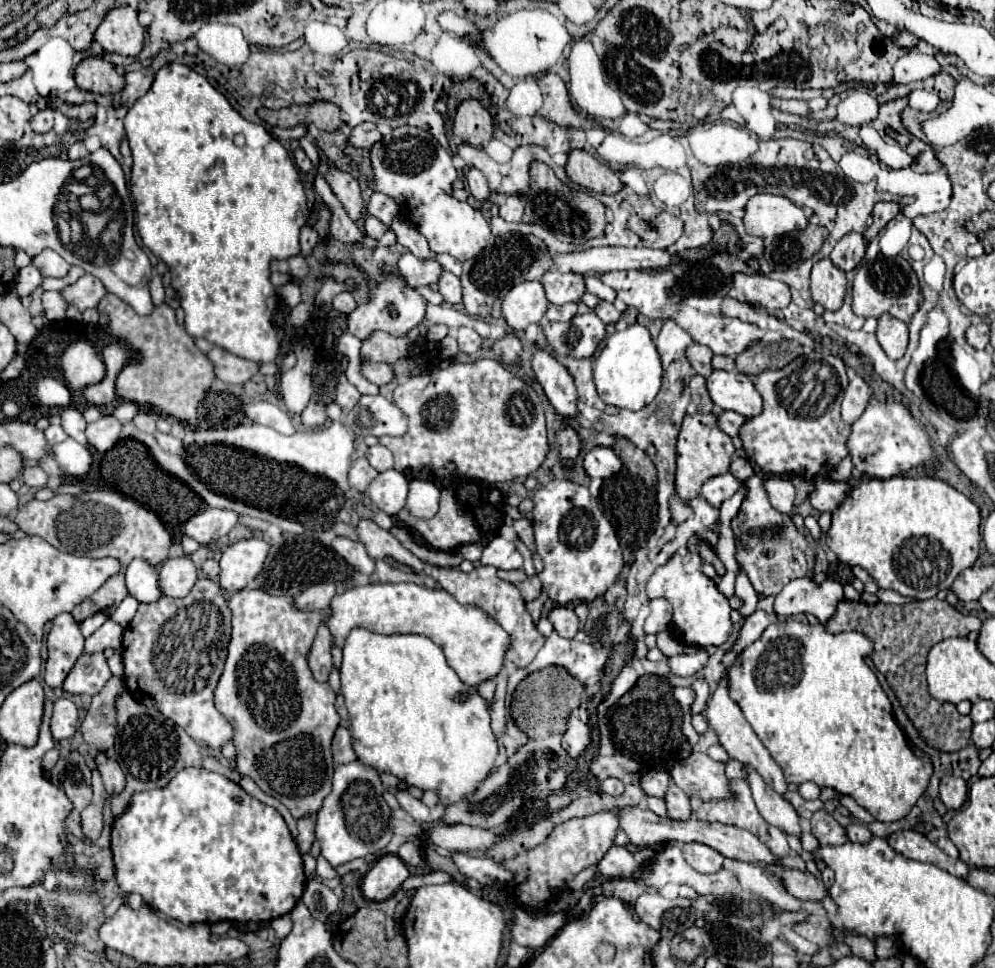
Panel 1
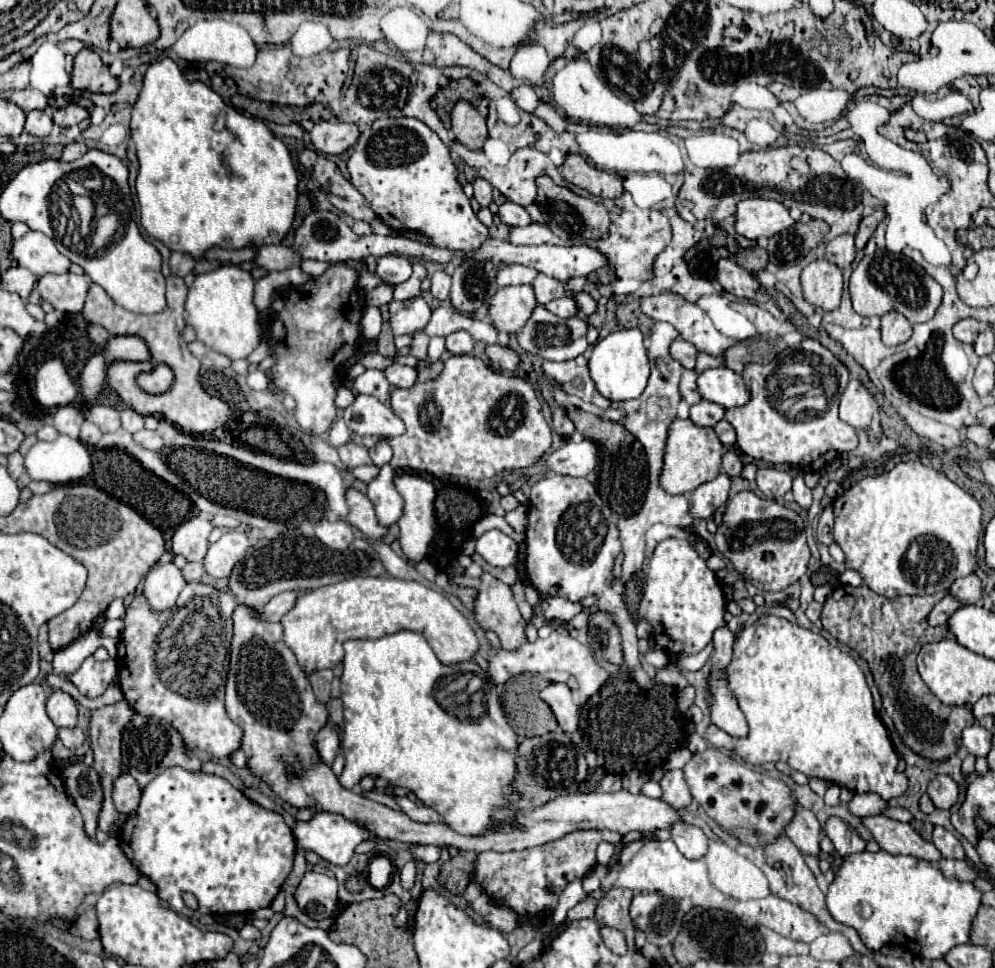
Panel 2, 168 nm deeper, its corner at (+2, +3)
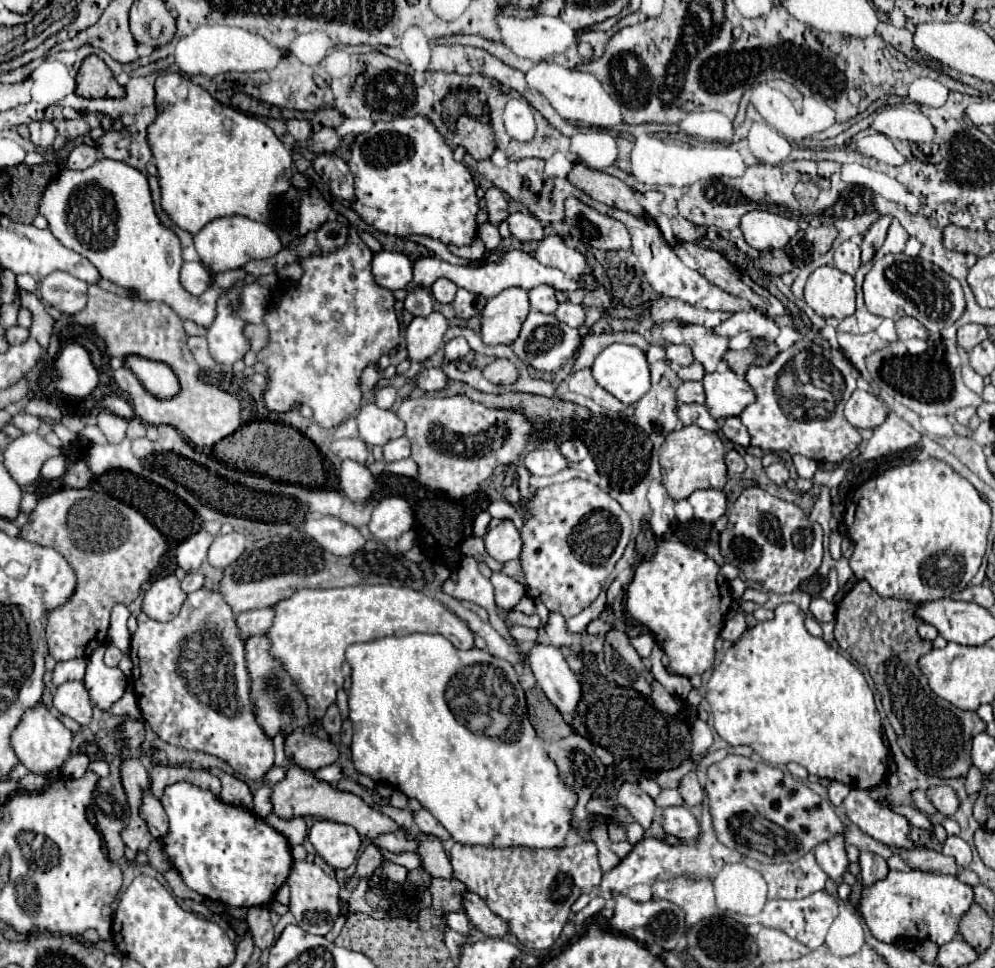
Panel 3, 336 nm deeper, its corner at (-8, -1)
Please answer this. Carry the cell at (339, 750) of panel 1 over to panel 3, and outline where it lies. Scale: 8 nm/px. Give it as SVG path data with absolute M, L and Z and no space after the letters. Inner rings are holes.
M301 730L287 734L285 756L289 762L303 770L319 770L337 762L339 750L331 740L319 740L315 734L305 734Z

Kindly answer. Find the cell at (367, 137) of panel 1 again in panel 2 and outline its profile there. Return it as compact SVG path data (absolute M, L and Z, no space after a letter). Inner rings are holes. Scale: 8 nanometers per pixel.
M321 120L309 132L313 146L323 154L341 154L351 148L359 138L359 128L355 124L339 120Z

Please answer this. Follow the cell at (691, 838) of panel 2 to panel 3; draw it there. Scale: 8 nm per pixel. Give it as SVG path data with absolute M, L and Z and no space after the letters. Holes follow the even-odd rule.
M685 806L663 808L663 828L679 840L695 840L701 832L695 816Z

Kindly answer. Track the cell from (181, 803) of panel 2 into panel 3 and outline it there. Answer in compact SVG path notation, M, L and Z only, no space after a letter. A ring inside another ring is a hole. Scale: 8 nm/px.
M177 782L173 786L167 786L161 802L169 816L169 834L161 840L165 854L169 856L171 864L181 872L185 884L199 892L203 898L243 908L263 906L287 880L293 864L289 842L283 834L267 826L253 812L247 812L245 808L235 804L225 804L217 800L209 790L201 790L189 782Z

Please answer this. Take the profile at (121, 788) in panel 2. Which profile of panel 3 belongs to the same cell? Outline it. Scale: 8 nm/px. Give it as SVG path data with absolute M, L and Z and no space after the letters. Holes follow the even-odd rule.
M147 790L143 794L141 816L145 818L145 822L149 826L149 832L153 834L155 840L161 840L163 836L167 836L167 814L165 814L161 802Z

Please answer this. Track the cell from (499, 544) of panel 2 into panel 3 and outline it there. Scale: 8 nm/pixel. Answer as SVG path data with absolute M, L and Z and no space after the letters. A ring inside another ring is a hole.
M505 518L499 526L491 528L485 536L485 548L497 562L507 562L519 558L521 552L521 538L515 524Z

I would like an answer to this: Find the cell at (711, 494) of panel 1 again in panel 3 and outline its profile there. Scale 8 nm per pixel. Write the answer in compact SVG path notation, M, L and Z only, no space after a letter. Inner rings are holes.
M695 490L689 498L689 504L695 510L695 518L705 522L715 522L725 514L727 498L721 490Z

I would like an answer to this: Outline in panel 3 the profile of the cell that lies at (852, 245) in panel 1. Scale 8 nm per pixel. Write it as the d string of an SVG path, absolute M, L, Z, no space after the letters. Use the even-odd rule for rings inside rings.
M851 240L843 242L843 244L835 250L835 254L833 254L835 268L841 270L841 272L845 272L845 274L855 276L855 272L857 272L859 266L861 266L859 254L861 254L861 250L859 250L859 246L857 246L855 242L851 242Z

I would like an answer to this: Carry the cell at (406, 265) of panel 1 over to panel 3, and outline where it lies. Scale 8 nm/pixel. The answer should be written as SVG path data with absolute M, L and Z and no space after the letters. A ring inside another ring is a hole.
M377 252L371 262L373 280L389 290L405 288L413 280L413 266L405 254L399 252Z

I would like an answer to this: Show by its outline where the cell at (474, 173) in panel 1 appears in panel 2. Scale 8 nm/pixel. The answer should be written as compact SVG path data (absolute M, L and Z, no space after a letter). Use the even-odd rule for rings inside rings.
M477 176L475 182L473 182L473 190L475 190L473 198L475 198L481 206L489 206L489 204L491 204L491 192L493 192L493 188L491 188L491 184L489 184L485 178Z

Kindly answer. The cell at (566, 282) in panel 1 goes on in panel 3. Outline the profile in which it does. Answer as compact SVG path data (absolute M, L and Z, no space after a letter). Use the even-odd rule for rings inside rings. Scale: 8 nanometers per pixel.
M535 286L527 294L529 294L531 310L543 312L543 314L553 314L557 310L555 290L551 286Z

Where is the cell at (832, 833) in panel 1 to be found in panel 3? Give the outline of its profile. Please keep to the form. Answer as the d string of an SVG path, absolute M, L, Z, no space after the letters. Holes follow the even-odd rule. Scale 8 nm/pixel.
M861 852L861 884L863 886L871 886L871 882L877 882L879 878L885 878L889 868L887 862L881 856L869 854L869 852Z

